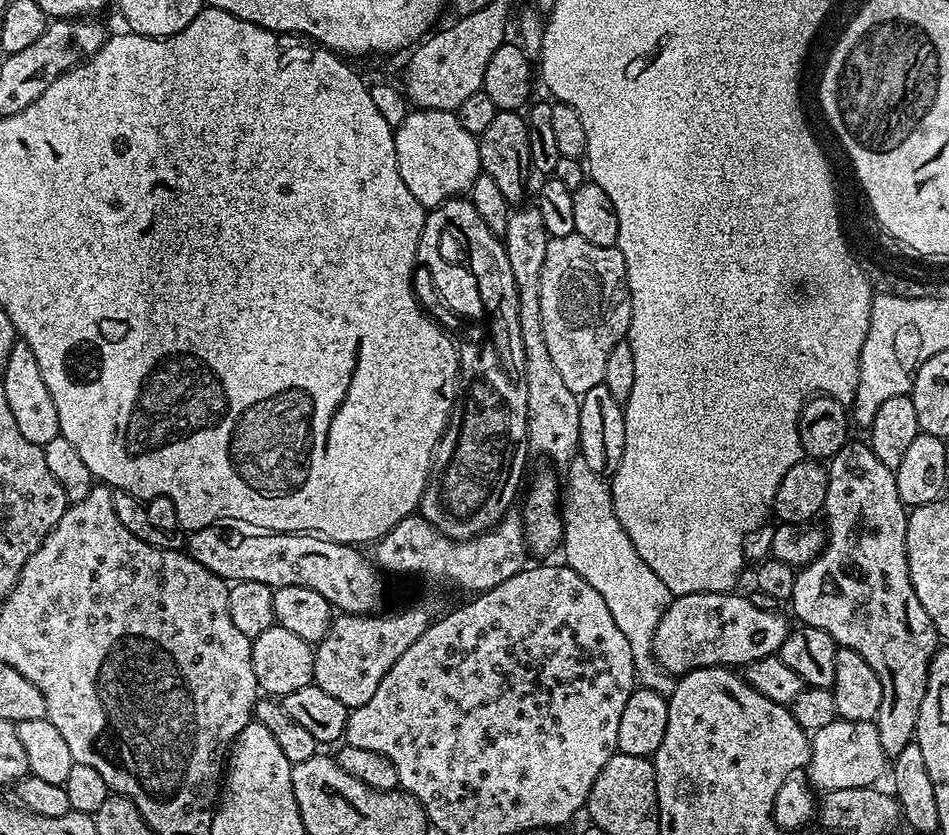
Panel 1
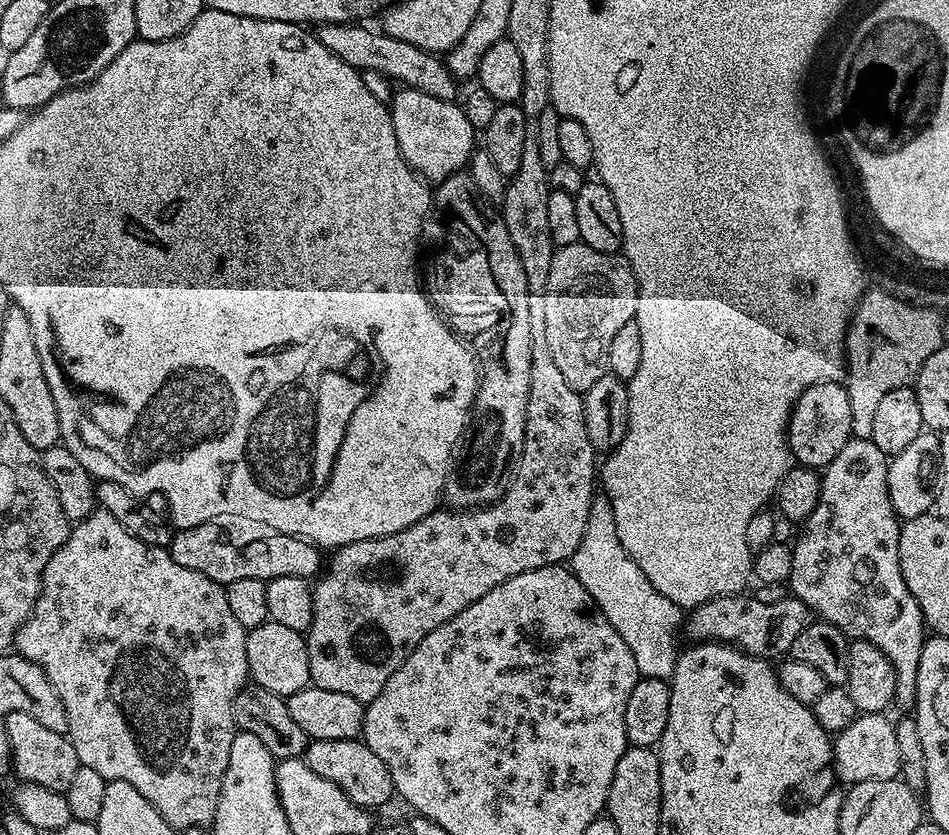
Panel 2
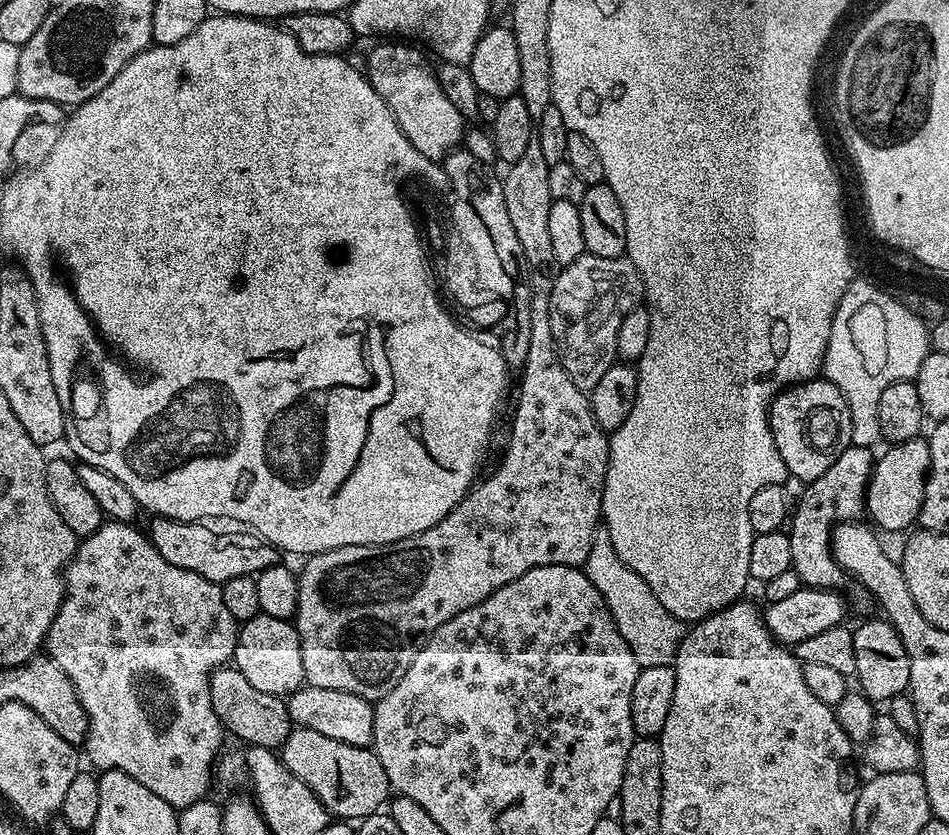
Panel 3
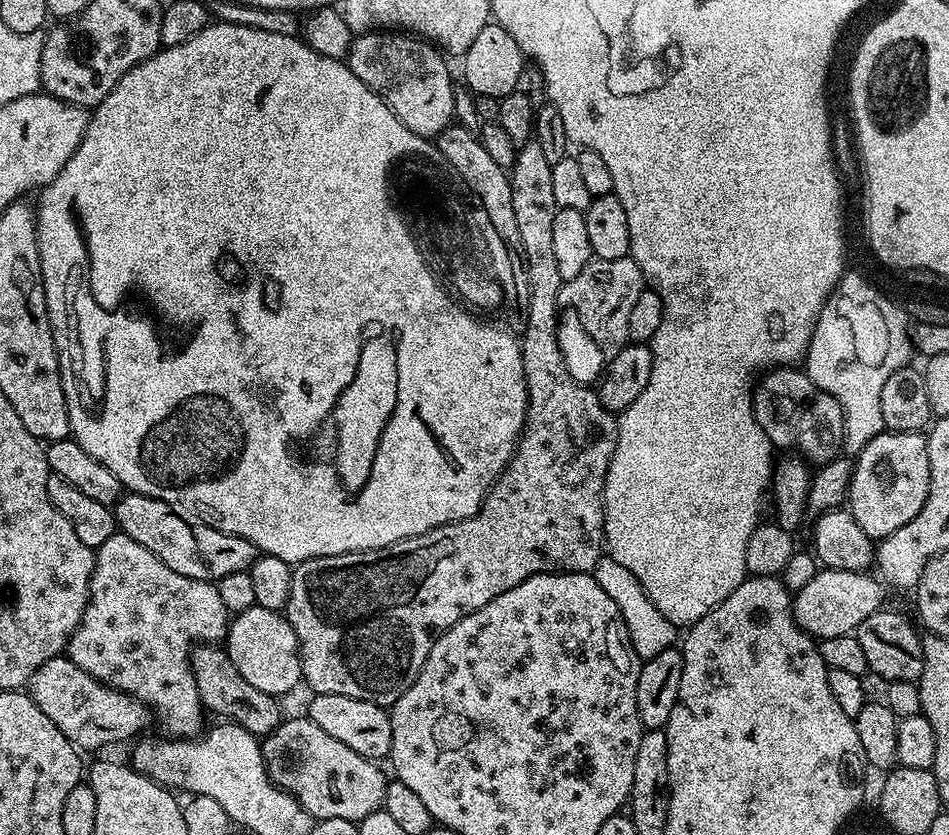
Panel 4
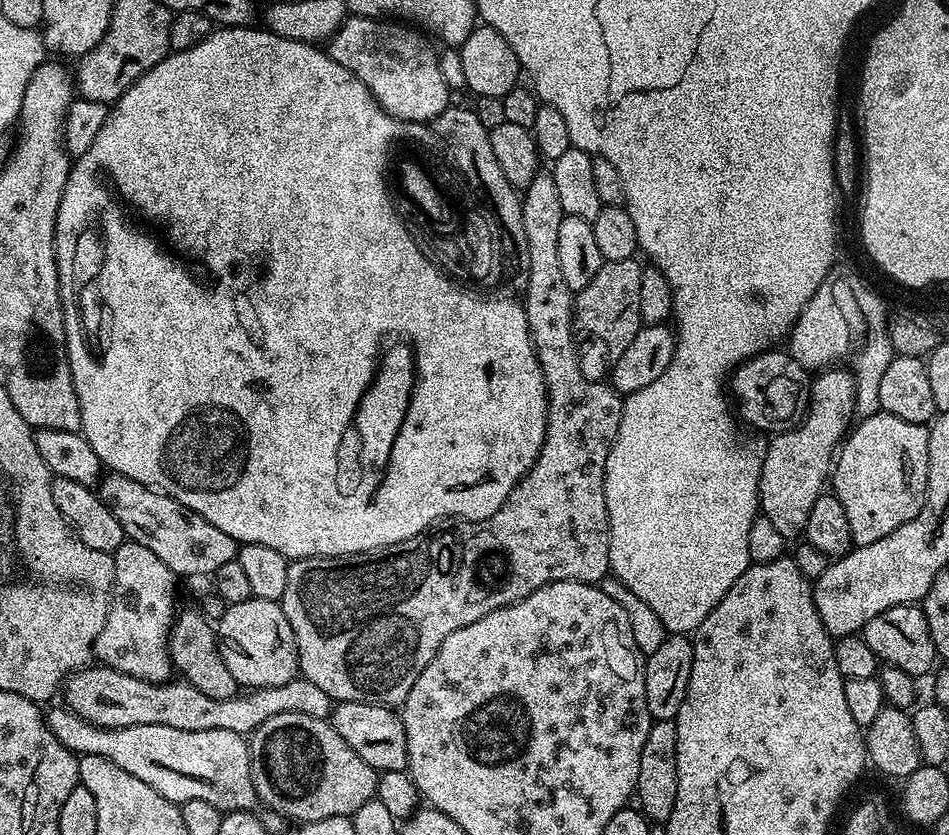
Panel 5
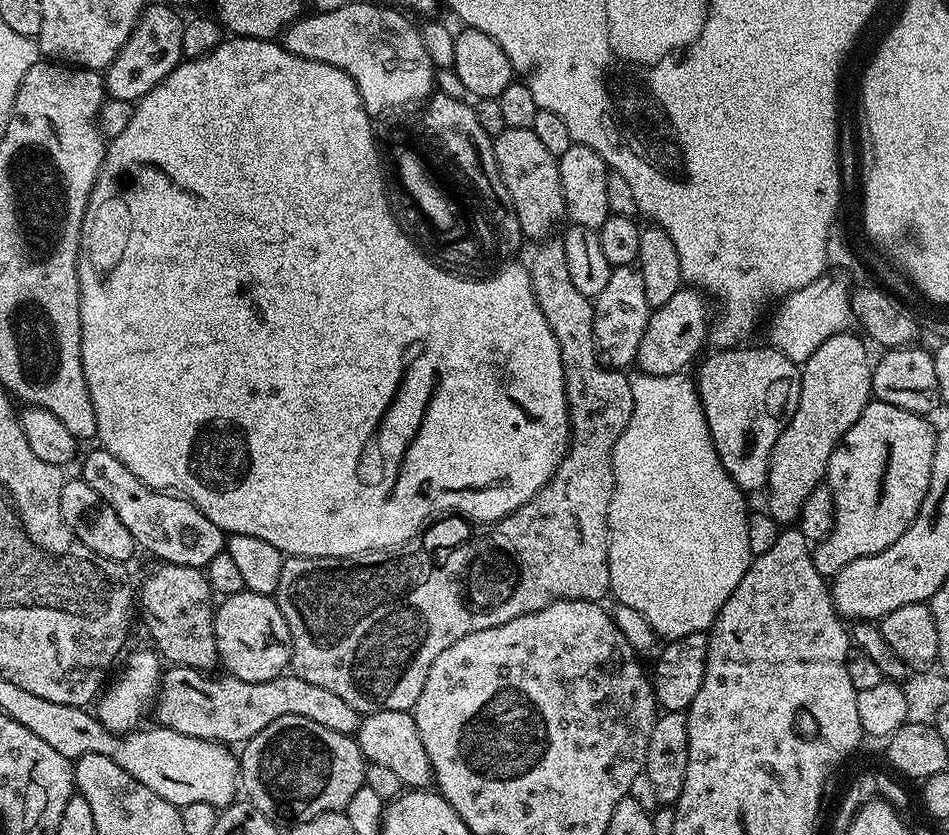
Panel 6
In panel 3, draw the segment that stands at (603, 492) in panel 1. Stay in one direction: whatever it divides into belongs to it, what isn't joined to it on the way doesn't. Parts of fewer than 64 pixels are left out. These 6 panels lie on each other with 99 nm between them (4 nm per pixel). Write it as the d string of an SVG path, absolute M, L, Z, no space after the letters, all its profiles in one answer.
M599 527L594 534L594 542L590 546L590 554L582 565L582 571L590 582L594 582L594 590L602 594L610 614L614 618L614 626L622 638L626 638L626 646L634 654L634 658L641 668L650 666L666 666L675 661L678 654L678 646L682 642L686 628L658 598L654 598L654 590L618 558L614 546L610 542L610 534L604 527Z

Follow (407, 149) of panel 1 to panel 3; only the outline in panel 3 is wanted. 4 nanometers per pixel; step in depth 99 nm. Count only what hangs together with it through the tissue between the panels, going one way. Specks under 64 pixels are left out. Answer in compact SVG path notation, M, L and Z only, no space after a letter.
M382 42L368 56L368 68L366 75L368 80L374 86L374 90L384 99L386 106L394 114L402 134L406 134L411 148L418 150L426 158L440 162L449 152L453 151L463 141L464 131L466 129L466 119L458 110L454 108L442 86L437 80L437 73L431 68L424 68L420 61L420 56L404 42Z

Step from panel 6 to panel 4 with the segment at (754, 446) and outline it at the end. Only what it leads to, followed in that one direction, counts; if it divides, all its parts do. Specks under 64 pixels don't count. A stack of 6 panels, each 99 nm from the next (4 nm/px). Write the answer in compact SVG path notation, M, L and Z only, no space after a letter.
M785 366L763 373L752 394L752 409L762 430L766 430L777 449L793 448L793 453L816 466L841 455L844 447L842 406L830 394L814 386L808 373L799 367Z

